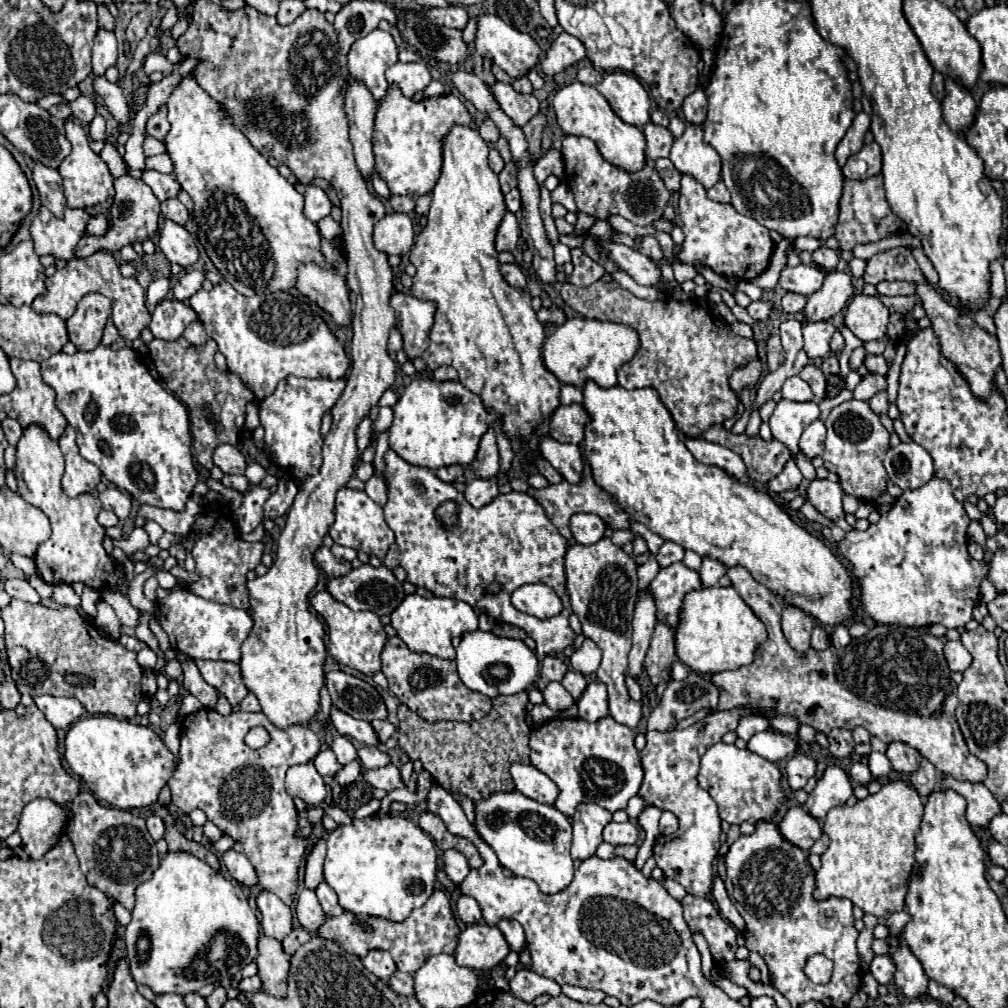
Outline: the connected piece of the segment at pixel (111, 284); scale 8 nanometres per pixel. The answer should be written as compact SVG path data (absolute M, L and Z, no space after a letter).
M98 251L98 253L84 257L84 259L68 261L62 271L56 271L52 277L46 279L46 291L34 299L32 309L36 313L54 313L62 319L68 319L76 311L78 301L86 293L102 293L112 301L114 325L118 327L120 337L124 337L126 341L138 339L140 331L144 327L148 327L150 313L146 309L144 289L138 285L138 281L134 277L122 277L116 259L106 251Z

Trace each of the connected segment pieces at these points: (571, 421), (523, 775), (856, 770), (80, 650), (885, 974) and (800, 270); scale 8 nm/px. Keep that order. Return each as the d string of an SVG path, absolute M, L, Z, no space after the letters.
M560 405L550 417L550 437L560 443L580 443L584 439L582 429L590 421L582 405Z
M514 763L510 767L510 773L514 777L514 783L516 783L516 789L520 793L524 793L526 797L542 803L542 797L550 797L552 801L548 801L550 805L554 803L554 797L558 797L558 787L556 783L540 773L536 767L532 765L520 765L520 763Z
M860 761L852 765L850 777L852 777L852 781L856 781L856 783L860 783L860 785L868 785L868 783L874 779L872 773L870 773L870 769L868 769L866 765L862 765Z
M12 599L8 607L2 609L2 619L6 623L6 651L12 667L12 679L20 693L30 697L54 695L54 697L76 697L90 715L114 715L118 719L132 719L136 715L136 705L142 701L142 667L136 661L136 653L124 649L118 641L110 641L100 635L100 631L84 621L74 607L44 607L28 605L26 601Z
M888 953L886 955L876 955L872 965L870 965L870 971L872 971L872 975L876 977L878 983L890 983L894 973L896 973L896 965L894 965L894 961Z
M798 265L798 267L786 267L780 275L780 287L784 291L792 291L792 293L800 293L800 295L812 295L814 291L818 291L822 287L824 275L822 271L808 267L808 265Z

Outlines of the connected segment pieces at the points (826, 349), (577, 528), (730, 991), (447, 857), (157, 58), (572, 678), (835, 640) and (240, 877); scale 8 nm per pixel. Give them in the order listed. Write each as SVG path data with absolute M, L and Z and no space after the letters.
M830 321L820 323L806 323L804 331L804 351L810 359L826 357L830 353L830 339L836 333L836 327Z
M576 513L570 517L570 529L578 543L594 545L604 537L606 523L594 513Z
M723 978L714 982L720 987L731 999L740 1000L744 995L747 995L746 989L732 983L727 978Z
M446 849L442 853L442 867L444 867L444 873L448 875L448 879L452 879L454 883L462 883L470 871L466 857L456 849Z
M150 53L144 61L146 75L150 75L152 71L162 71L164 75L170 75L174 71L174 67L178 67L178 65L172 65L164 55L158 55L158 53Z
M570 669L570 671L564 675L562 685L564 685L564 687L568 689L568 693L574 697L574 703L578 703L578 699L582 697L582 693L584 693L584 689L586 689L588 681L586 681L586 677L584 677L582 673L578 673L578 671Z
M836 625L834 631L830 633L830 641L834 647L844 647L850 643L850 633L848 633L848 627L846 625Z
M226 851L222 855L222 861L224 861L228 873L232 875L232 879L236 879L240 885L246 885L246 887L258 885L258 875L254 871L254 865L248 861L248 857L244 857L244 853Z

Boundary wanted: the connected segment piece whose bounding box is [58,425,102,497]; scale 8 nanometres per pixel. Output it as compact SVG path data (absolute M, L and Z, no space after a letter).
M68 425L64 435L58 439L60 443L60 449L66 457L66 471L64 471L64 477L62 477L62 489L68 497L76 497L80 493L88 493L88 491L94 491L96 485L100 483L100 469L82 459L80 453L78 453L78 445L76 445L76 431Z

